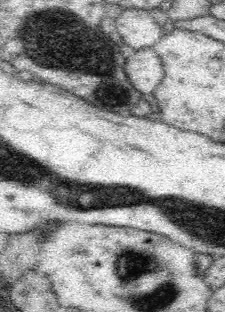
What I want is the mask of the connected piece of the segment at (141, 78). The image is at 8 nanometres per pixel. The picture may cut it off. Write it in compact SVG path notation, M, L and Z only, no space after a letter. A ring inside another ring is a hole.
M126 44L120 45L125 57L125 72L129 82L142 94L153 93L163 78L163 63L153 47L136 51Z

